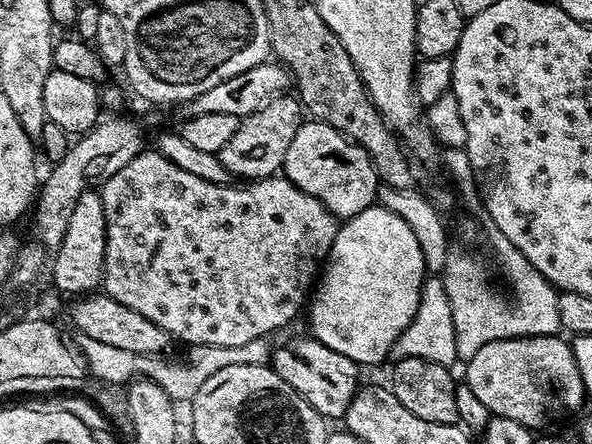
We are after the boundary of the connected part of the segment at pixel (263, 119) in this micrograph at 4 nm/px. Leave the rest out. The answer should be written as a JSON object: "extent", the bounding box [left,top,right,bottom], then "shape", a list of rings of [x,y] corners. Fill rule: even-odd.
{"extent":[218,97,304,180],"shape":[[[297,97],[273,98],[268,104],[264,104],[264,108],[239,121],[236,136],[232,136],[232,140],[228,140],[224,148],[220,148],[218,158],[226,171],[238,180],[257,180],[277,175],[284,164],[288,144],[292,144],[292,139],[302,127],[303,121],[304,107]]]}

